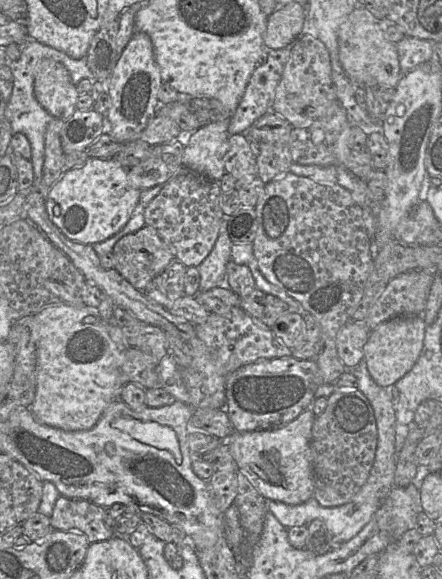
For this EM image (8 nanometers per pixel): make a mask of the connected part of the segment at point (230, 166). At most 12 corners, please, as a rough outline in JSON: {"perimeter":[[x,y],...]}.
{"perimeter":[[231,134],[225,170],[235,180],[257,175],[244,134]]}

